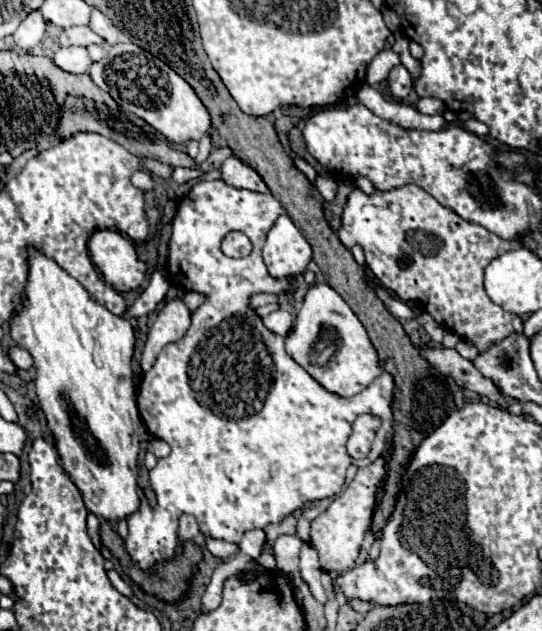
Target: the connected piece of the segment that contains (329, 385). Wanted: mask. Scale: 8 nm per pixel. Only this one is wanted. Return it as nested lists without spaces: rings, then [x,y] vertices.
[[[313,283],[297,313],[293,331],[285,339],[287,353],[327,391],[341,397],[361,393],[383,373],[377,351],[345,299],[327,283]]]

